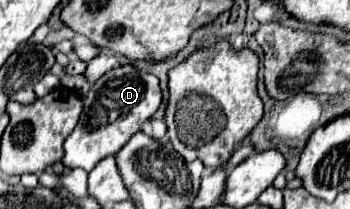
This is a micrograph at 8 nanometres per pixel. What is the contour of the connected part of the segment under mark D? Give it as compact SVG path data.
M129 64L109 70L87 92L79 122L65 140L65 154L61 162L65 164L65 168L83 168L91 172L99 160L121 150L121 146L125 146L125 142L139 130L139 126L155 114L159 104L161 88L159 80L153 74L137 72Z

